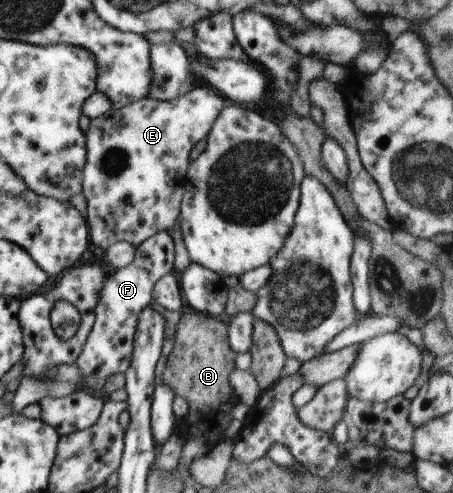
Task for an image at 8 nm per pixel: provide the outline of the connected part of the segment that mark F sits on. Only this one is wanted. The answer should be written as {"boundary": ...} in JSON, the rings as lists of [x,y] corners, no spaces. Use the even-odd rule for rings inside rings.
{"boundary":[[[160,231],[137,246],[134,260],[128,266],[116,269],[113,274],[108,274],[104,286],[101,288],[99,301],[95,308],[93,327],[87,336],[86,342],[83,344],[82,352],[78,355],[75,362],[84,379],[100,385],[108,376],[125,374],[128,368],[130,368],[137,318],[140,312],[143,311],[143,308],[152,303],[154,283],[157,283],[165,274],[172,273],[172,268],[176,266],[179,266],[179,264],[175,260],[173,238],[168,231]]]}

